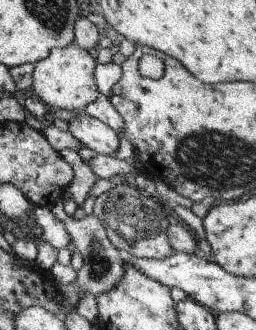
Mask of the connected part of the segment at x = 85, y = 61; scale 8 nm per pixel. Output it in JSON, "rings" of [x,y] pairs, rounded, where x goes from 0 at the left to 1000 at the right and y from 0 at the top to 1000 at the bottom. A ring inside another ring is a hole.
{"rings":[[[293,127],[246,145],[211,145],[188,173],[137,191],[125,270],[172,315],[215,333],[266,330],[320,342],[391,285],[371,242],[379,194],[379,182],[352,158]]]}

